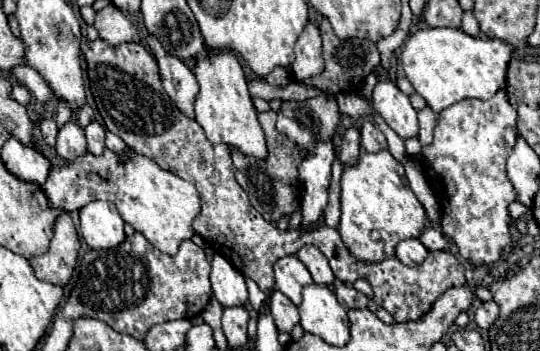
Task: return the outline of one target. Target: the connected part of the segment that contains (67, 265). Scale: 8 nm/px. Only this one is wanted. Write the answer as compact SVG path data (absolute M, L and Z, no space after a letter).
M62 214L56 218L54 238L50 240L48 252L30 258L30 264L40 280L66 286L78 262L78 250L80 250L80 240L74 230L72 218L70 214Z

